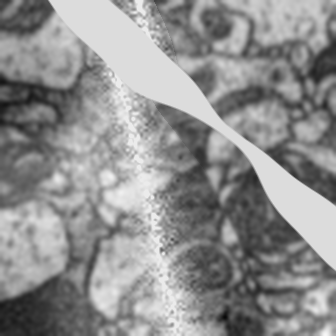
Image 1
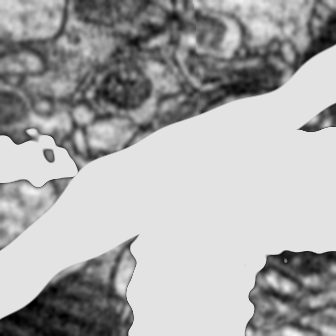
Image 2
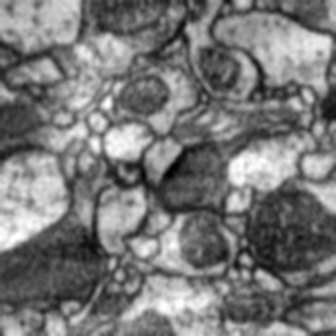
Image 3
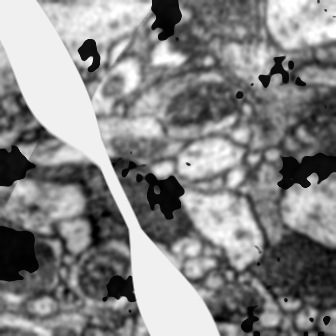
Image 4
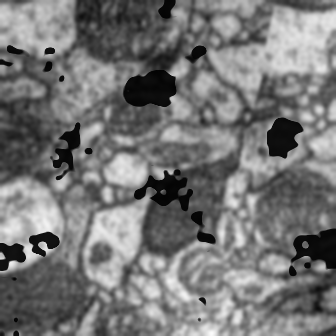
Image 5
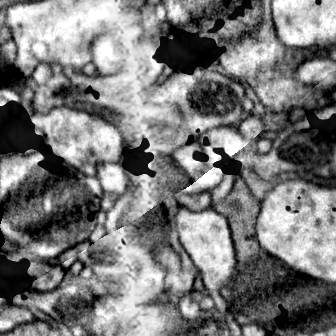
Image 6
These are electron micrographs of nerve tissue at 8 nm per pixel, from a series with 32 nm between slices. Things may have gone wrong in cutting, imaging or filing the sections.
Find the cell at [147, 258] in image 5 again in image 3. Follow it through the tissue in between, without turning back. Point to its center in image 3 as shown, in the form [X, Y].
[162, 219]

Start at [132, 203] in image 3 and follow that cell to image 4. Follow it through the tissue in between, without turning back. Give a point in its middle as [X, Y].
[225, 220]

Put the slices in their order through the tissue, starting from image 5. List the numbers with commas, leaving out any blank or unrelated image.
5, 4, 1, 6, 2, 3

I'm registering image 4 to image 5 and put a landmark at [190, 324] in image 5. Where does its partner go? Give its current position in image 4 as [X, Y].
[112, 333]

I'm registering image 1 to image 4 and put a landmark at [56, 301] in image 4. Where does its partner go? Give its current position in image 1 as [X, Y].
[256, 297]

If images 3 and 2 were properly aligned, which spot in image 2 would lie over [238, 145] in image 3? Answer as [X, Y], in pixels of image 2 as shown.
[218, 95]

